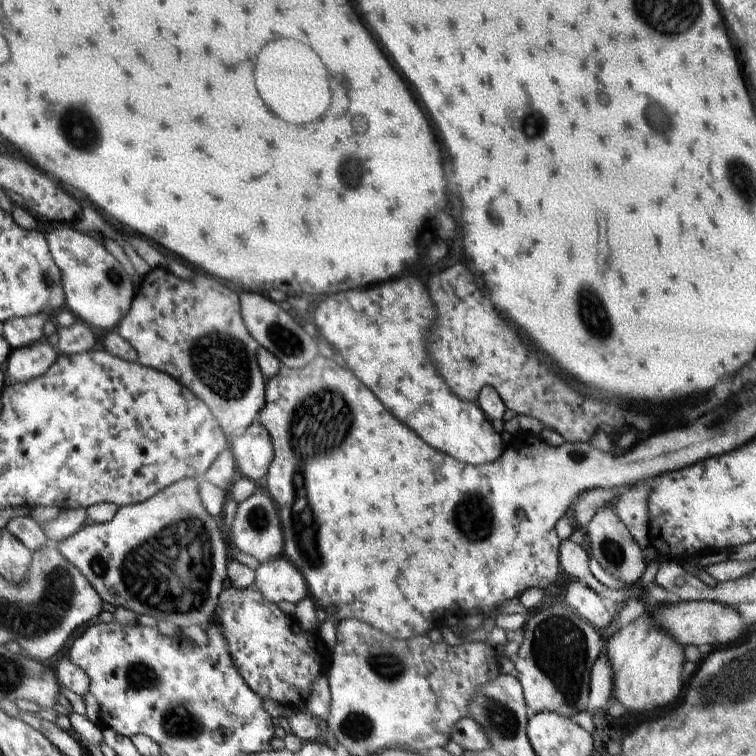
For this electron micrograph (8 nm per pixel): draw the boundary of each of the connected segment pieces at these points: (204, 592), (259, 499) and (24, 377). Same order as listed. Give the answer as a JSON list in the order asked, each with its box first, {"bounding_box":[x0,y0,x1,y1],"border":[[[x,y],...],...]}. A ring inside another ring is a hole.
[{"bounding_box":[54,476,228,631],"border":[[[196,476],[182,478],[144,502],[119,507],[110,522],[96,524],[88,521],[78,532],[54,546],[80,570],[104,602],[116,608],[128,608],[136,614],[148,614],[157,621],[172,622],[178,628],[199,626],[206,631],[213,623],[212,616],[227,578],[228,557],[217,518],[210,516],[202,506],[199,481]]]},{"bounding_box":[230,490,284,564],"border":[[[263,490],[250,496],[248,500],[237,504],[234,522],[230,526],[230,542],[236,546],[240,552],[250,555],[260,564],[274,560],[283,556],[284,533],[281,520],[277,511],[276,502]]]},{"bounding_box":[8,340,58,382],"border":[[[38,340],[30,346],[13,349],[8,356],[8,376],[11,382],[30,382],[48,372],[56,362],[58,354],[45,340]]]}]

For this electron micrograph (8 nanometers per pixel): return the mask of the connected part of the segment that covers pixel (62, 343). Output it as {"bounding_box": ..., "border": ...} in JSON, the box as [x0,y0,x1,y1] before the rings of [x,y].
{"bounding_box":[57,319,96,355],"border":[[[77,319],[70,327],[57,325],[57,329],[58,348],[65,355],[80,354],[92,350],[96,344],[92,330],[80,319]]]}

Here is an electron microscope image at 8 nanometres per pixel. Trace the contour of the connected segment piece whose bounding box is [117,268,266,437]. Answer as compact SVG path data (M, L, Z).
M154 268L154 270L149 270L146 276L143 276L142 284L140 284L140 290L136 290L136 285L134 287L135 294L134 300L131 302L130 310L128 314L120 320L118 324L118 333L120 336L124 337L124 340L127 340L136 350L138 355L138 363L142 366L159 370L160 372L165 372L183 384L186 388L189 388L208 408L210 412L216 418L216 422L220 424L222 432L226 436L237 436L241 432L245 431L252 423L256 421L256 416L258 412L264 408L264 392L266 392L266 378L261 373L261 370L258 366L258 361L256 360L256 352L258 350L259 344L257 340L254 340L250 334L248 334L248 329L242 320L242 313L240 308L240 300L238 300L238 294L232 292L228 286L224 284L218 284L214 282L214 278L204 278L204 276L196 276L194 284L192 282L184 282L180 278L176 278L174 274L162 270L162 268Z

